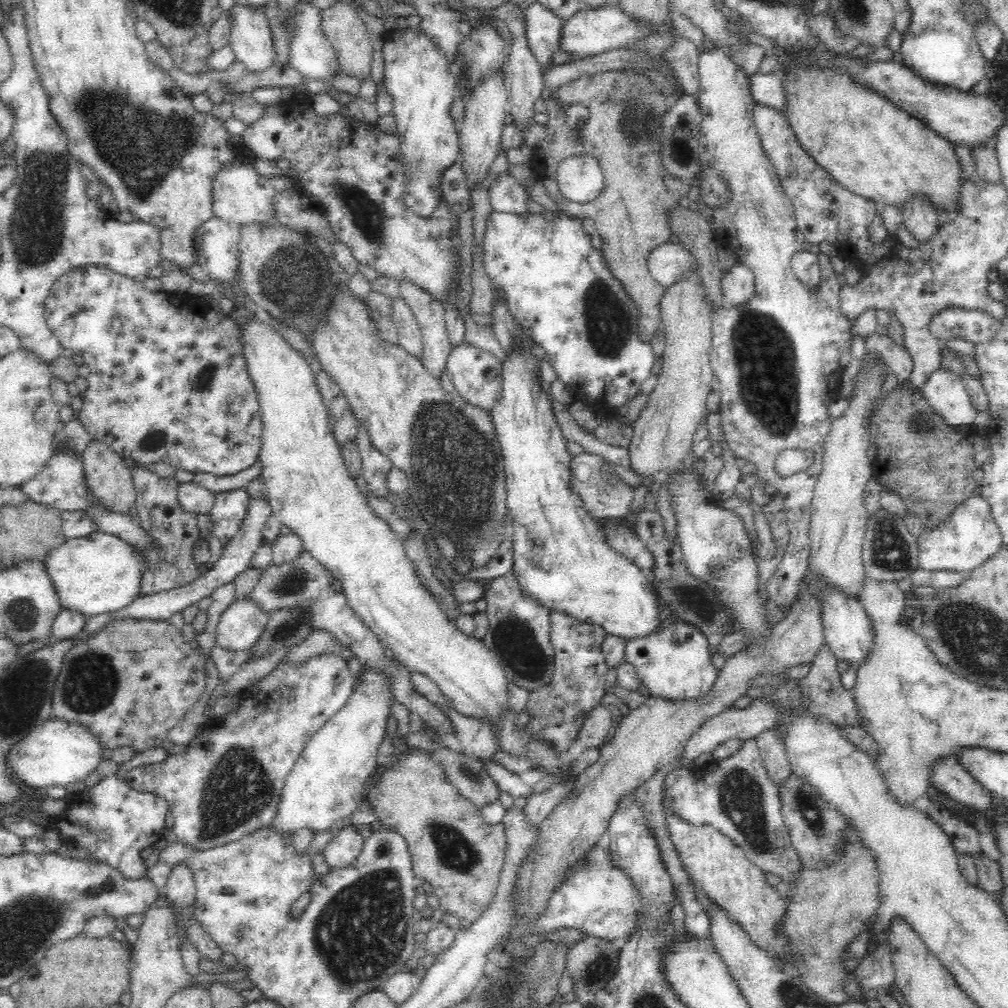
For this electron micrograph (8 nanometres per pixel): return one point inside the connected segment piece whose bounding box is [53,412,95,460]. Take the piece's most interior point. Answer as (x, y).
(72, 437)

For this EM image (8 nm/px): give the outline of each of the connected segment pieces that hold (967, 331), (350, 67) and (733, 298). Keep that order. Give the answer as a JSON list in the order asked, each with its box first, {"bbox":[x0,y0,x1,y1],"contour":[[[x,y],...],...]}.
[{"bbox":[930,311,1000,342],"contour":[[[947,311],[930,322],[930,332],[936,339],[948,340],[962,335],[976,342],[989,337],[999,324],[1000,322],[994,322],[989,316],[980,313]]]},{"bbox":[322,1,374,84],"contour":[[[340,1],[322,12],[324,12],[322,24],[325,34],[335,48],[338,72],[354,76],[360,84],[370,80],[372,78],[372,64],[374,64],[374,48],[365,24],[362,23],[356,11],[350,5]]]},{"bbox":[722,262,754,305],"contour":[[[738,262],[724,270],[722,288],[728,305],[742,304],[754,294],[754,274]]]}]

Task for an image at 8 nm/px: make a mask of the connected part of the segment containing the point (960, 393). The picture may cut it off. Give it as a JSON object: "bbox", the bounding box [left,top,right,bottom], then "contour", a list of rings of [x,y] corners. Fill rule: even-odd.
{"bbox":[920,369,977,429],"contour":[[[939,369],[920,393],[946,426],[966,429],[973,425],[977,410],[956,374]]]}

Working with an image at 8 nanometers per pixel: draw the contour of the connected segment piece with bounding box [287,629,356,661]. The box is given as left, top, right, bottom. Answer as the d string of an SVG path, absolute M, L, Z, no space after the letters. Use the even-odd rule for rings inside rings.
M310 629L303 639L294 644L287 656L288 659L301 661L323 652L336 652L347 658L356 658L356 653L350 645L342 643L334 633L320 629Z

